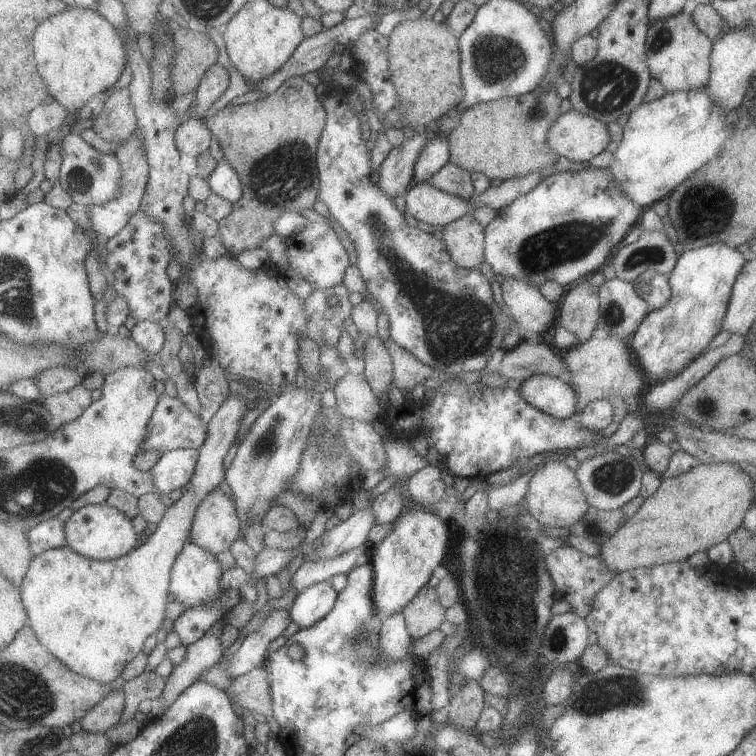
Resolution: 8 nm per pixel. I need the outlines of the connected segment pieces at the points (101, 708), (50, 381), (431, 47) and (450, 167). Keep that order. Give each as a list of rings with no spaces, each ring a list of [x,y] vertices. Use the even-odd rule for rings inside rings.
[[[123,688],[112,691],[98,703],[81,721],[82,729],[91,733],[105,733],[118,726],[126,708],[126,693]]]
[[[56,367],[45,370],[36,378],[44,398],[74,390],[83,382],[82,373],[75,368]]]
[[[425,18],[411,21],[396,21],[389,34],[390,74],[393,87],[396,88],[400,111],[411,128],[425,129],[429,122],[445,116],[462,100],[462,85],[459,75],[460,53],[458,41],[445,22],[437,23]]]
[[[449,162],[437,170],[437,173],[434,173],[428,182],[449,195],[456,195],[465,200],[474,193],[470,173]]]

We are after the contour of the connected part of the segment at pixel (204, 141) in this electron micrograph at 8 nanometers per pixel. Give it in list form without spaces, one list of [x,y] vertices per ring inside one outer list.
[[[196,116],[185,121],[176,133],[178,150],[183,155],[196,158],[211,148],[214,139],[215,137],[205,120]]]

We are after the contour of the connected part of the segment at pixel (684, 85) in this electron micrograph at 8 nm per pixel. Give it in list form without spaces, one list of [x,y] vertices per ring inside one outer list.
[[[681,12],[649,23],[644,48],[649,77],[661,84],[665,94],[676,91],[689,93],[706,88],[712,41],[695,29],[690,14]]]

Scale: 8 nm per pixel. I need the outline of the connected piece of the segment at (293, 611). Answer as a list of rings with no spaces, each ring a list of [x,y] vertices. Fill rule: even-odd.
[[[331,580],[313,584],[300,592],[290,609],[290,616],[300,629],[310,628],[333,611],[337,600],[337,590]]]

